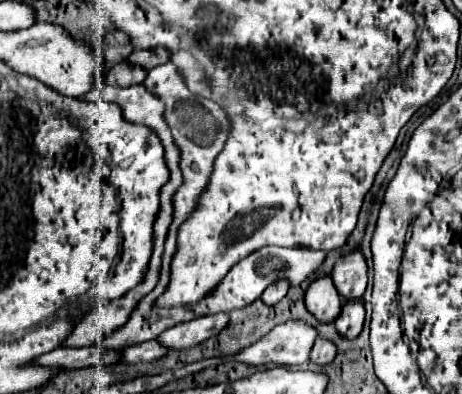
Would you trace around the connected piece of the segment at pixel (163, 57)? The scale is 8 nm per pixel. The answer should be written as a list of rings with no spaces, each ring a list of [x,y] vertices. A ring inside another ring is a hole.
[[[155,47],[155,49],[137,49],[137,53],[133,53],[129,57],[129,61],[135,61],[135,63],[141,63],[145,65],[145,69],[153,69],[157,65],[163,65],[171,59],[171,53],[169,49],[165,47]]]

